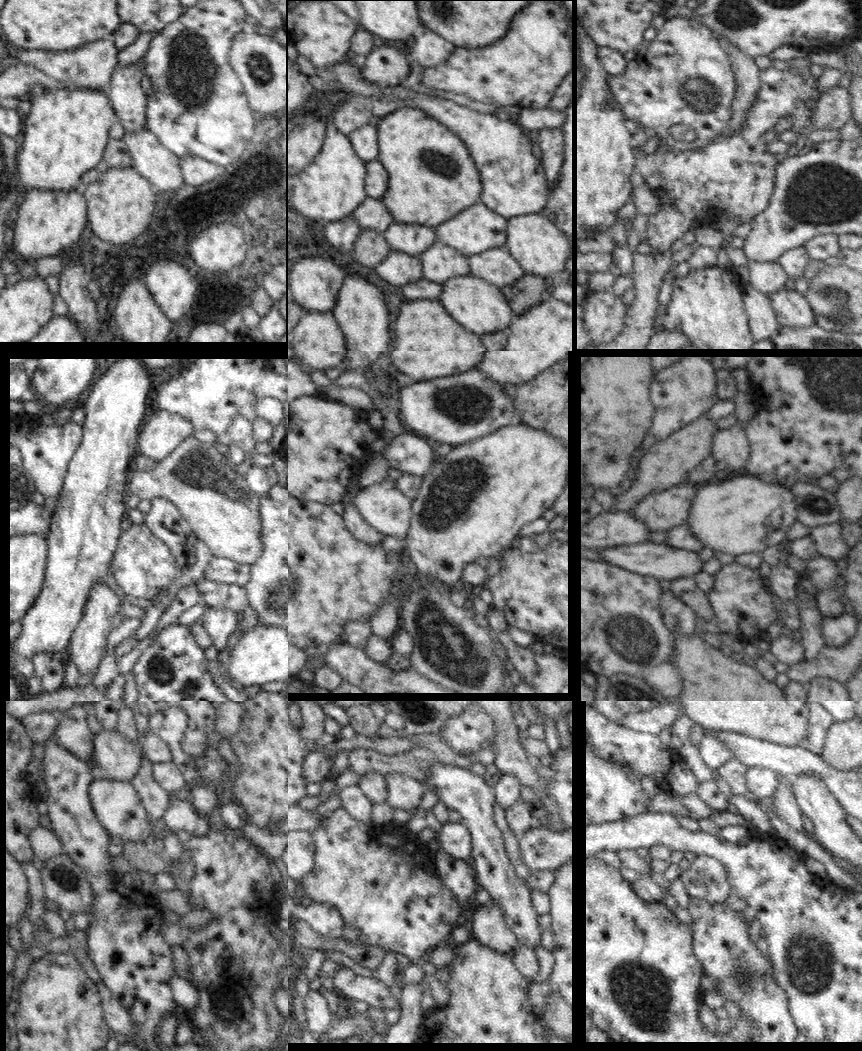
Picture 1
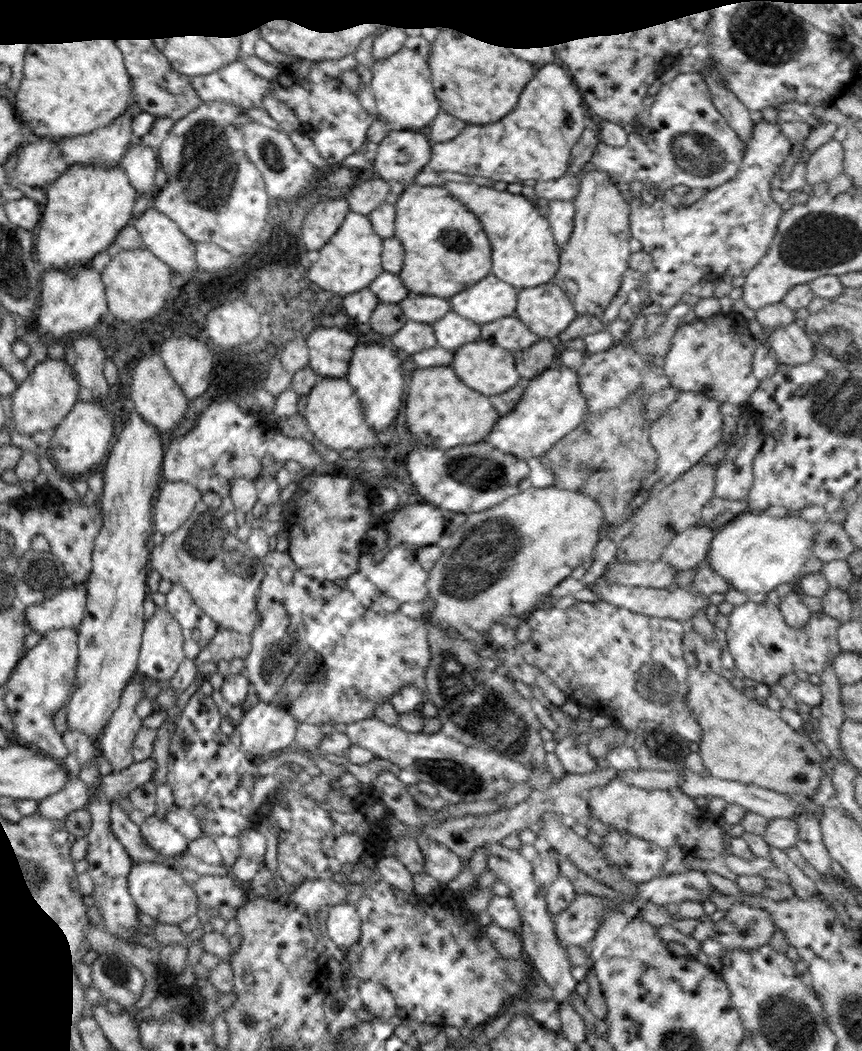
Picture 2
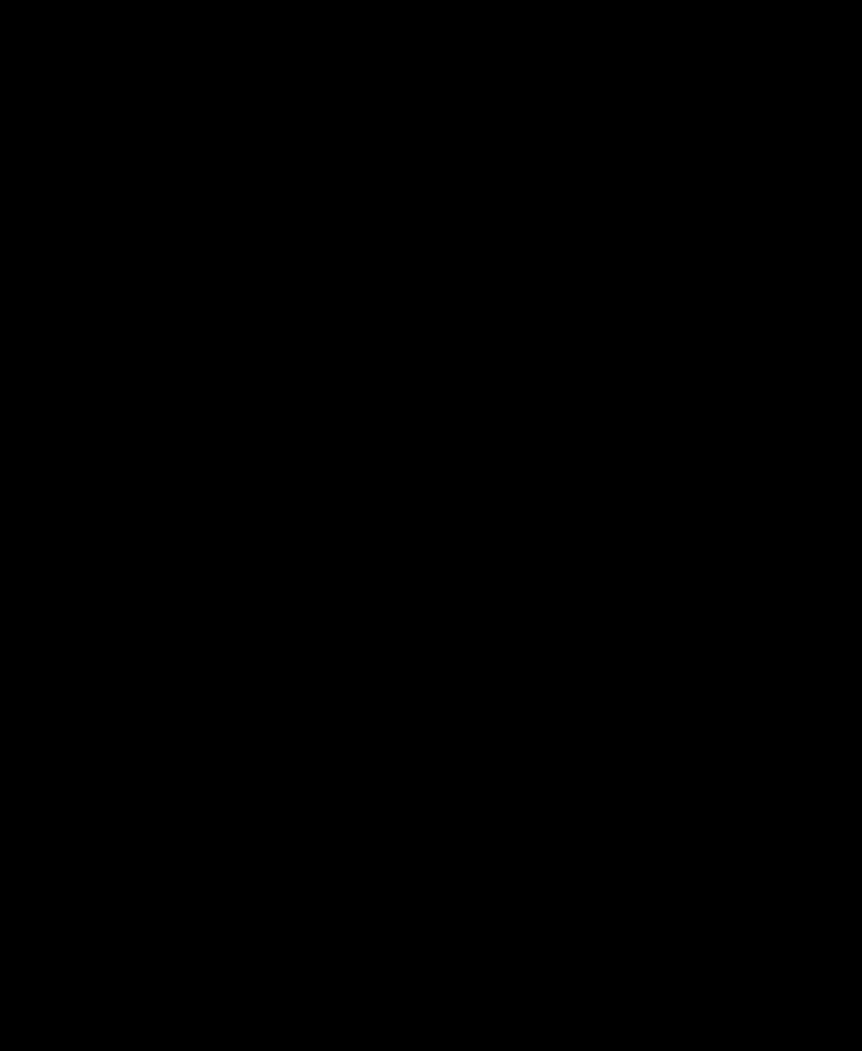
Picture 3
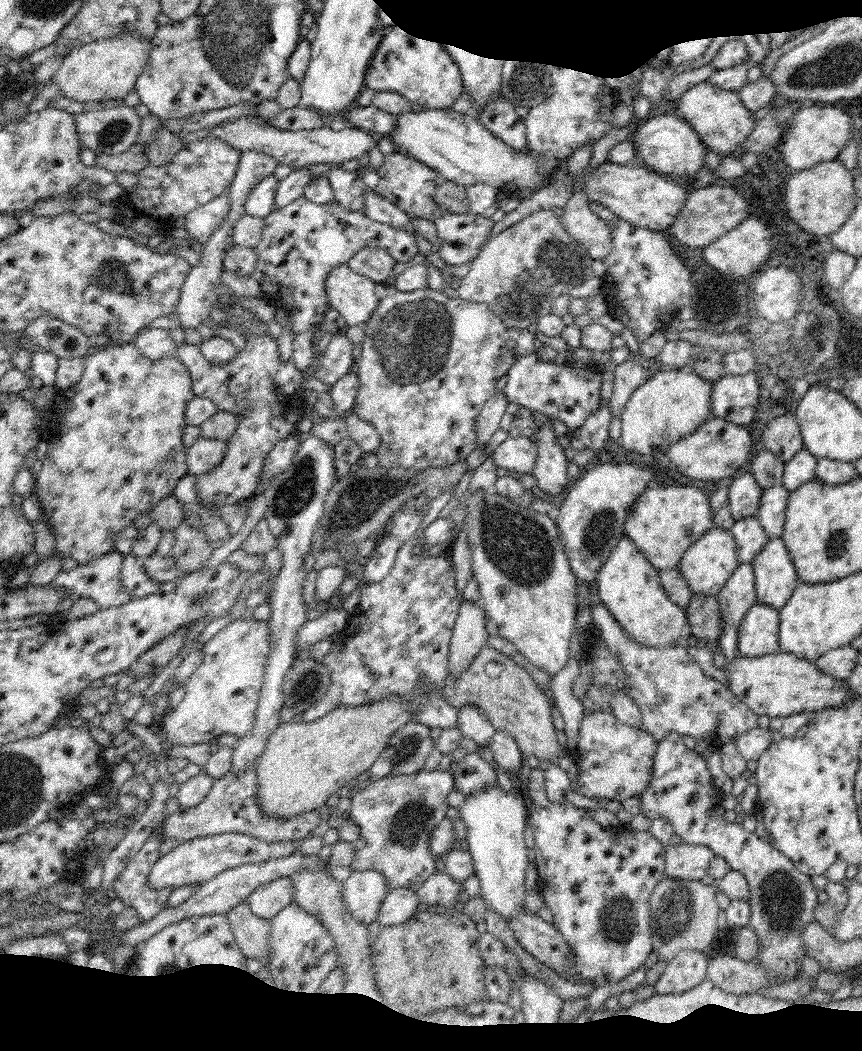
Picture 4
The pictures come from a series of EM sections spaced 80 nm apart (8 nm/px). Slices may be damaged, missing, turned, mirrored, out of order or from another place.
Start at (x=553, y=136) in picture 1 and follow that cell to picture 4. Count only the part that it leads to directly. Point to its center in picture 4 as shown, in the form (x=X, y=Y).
(x=839, y=663)

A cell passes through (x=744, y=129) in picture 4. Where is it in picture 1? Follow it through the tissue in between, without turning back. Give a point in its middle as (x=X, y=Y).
(x=18, y=315)

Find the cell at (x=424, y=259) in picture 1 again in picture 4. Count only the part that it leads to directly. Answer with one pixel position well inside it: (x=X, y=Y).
(x=749, y=536)

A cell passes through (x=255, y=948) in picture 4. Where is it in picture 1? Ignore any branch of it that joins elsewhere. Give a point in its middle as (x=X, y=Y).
(x=848, y=744)

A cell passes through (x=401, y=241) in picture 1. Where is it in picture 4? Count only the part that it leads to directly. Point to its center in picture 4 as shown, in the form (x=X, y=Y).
(x=771, y=513)

